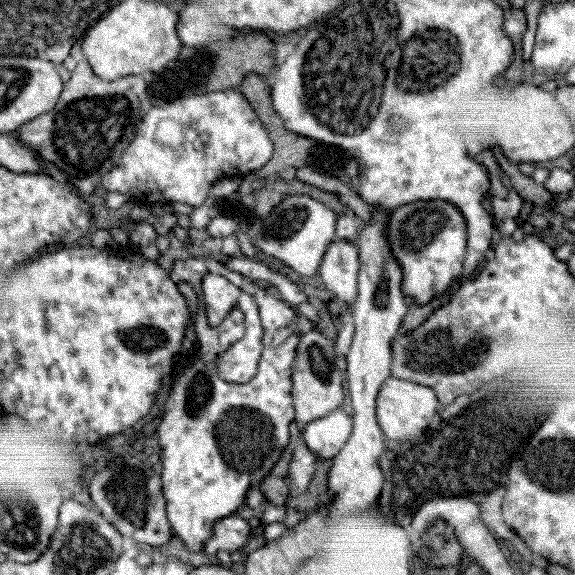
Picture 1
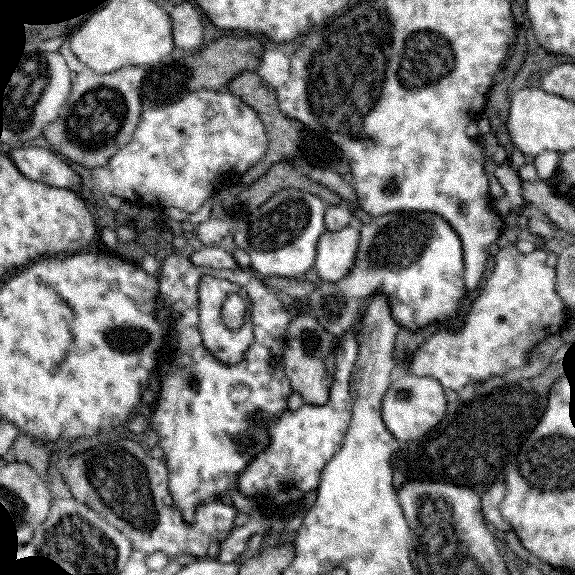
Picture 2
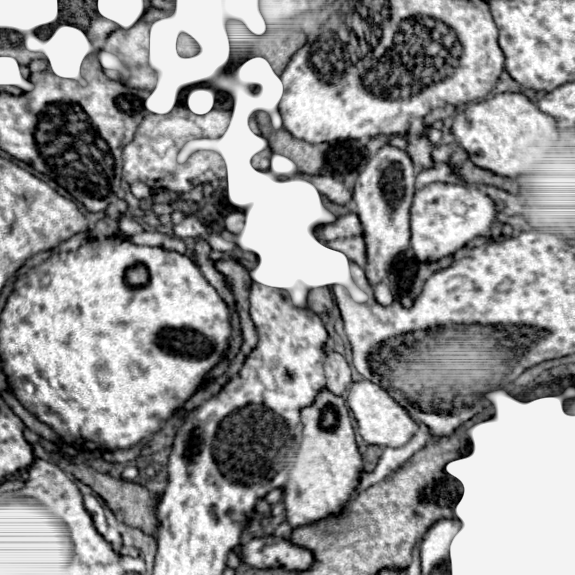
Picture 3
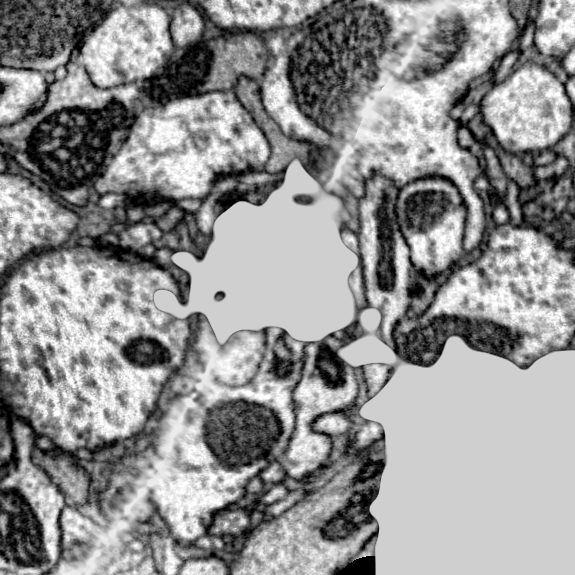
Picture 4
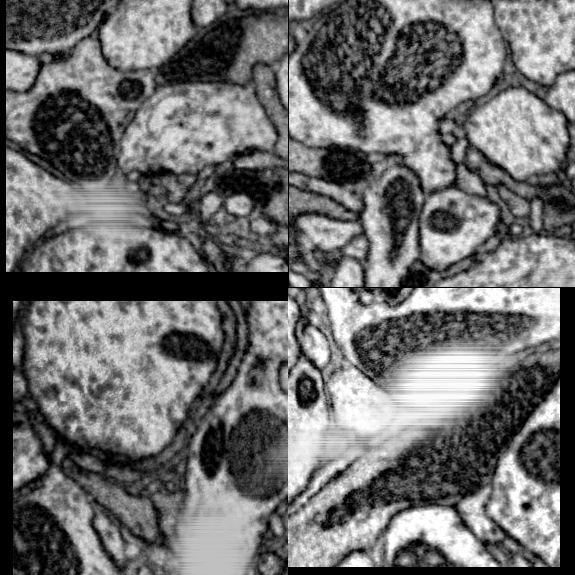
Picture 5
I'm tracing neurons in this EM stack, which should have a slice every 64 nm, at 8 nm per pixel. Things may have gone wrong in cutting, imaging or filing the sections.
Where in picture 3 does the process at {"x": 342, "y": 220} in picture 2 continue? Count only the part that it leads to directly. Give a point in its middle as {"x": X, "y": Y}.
{"x": 352, "y": 249}

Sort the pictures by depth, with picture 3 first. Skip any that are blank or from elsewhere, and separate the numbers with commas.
3, 5, 4, 1, 2

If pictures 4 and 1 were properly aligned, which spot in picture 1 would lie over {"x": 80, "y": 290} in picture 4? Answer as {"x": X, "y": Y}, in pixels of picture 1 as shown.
{"x": 85, "y": 285}

